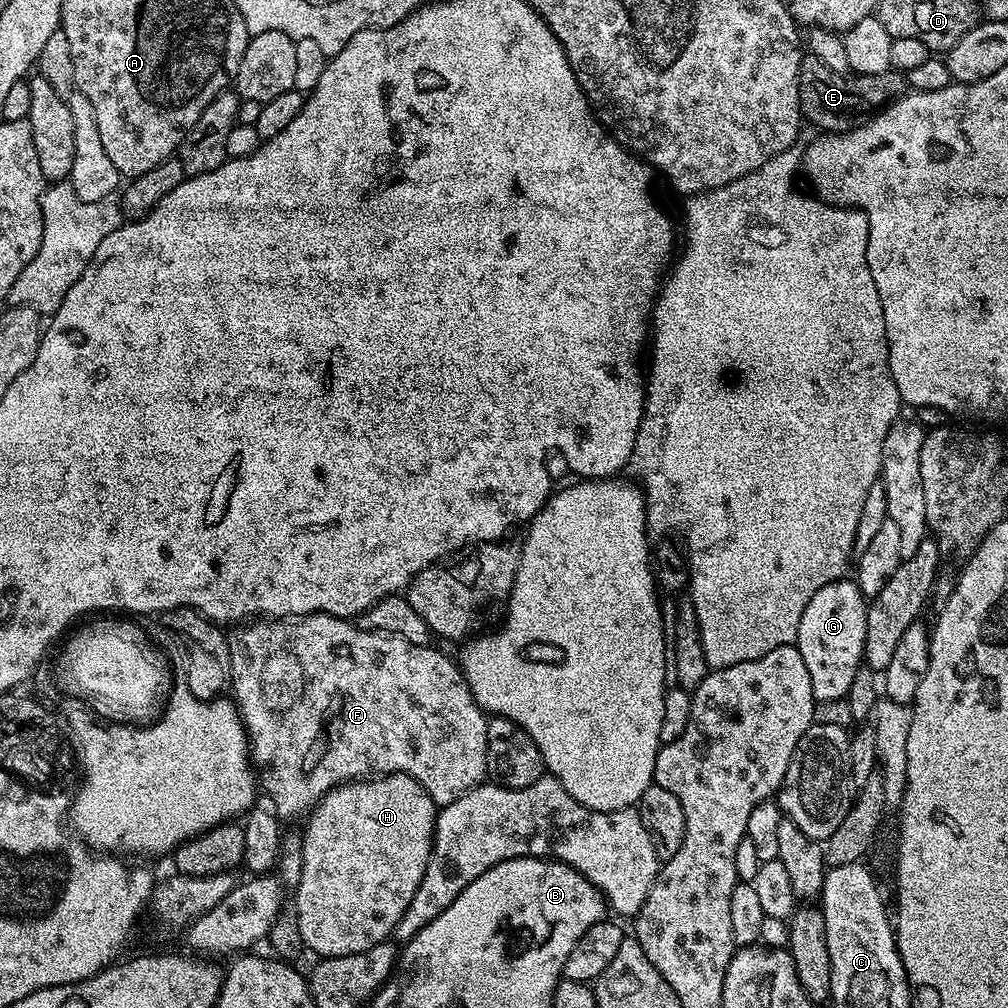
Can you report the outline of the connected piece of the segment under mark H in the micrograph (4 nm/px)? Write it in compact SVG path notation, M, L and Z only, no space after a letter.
M393 774L391 776L381 776L379 778L365 778L354 780L347 784L339 784L337 788L332 788L312 809L307 817L304 830L302 829L303 840L301 842L302 854L302 876L301 881L295 888L294 909L297 914L298 928L301 931L303 947L309 952L317 952L315 955L320 958L330 956L345 956L346 954L358 954L362 950L370 950L370 946L378 946L385 943L395 933L398 922L402 914L410 906L414 898L414 890L422 882L422 874L426 874L428 859L432 853L432 834L436 831L436 814L438 805L432 801L430 794L414 778L403 774Z

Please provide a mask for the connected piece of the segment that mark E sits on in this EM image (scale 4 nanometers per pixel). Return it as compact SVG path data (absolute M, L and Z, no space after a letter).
M801 55L798 94L800 95L800 115L821 133L835 134L849 132L865 124L881 108L886 108L909 91L903 72L886 71L882 74L853 74L851 71L839 73L824 65L816 56Z

